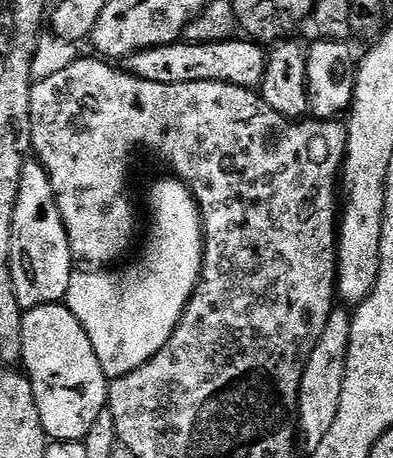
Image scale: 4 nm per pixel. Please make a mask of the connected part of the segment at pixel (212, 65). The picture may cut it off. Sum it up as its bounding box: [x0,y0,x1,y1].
[123,38,266,89]

